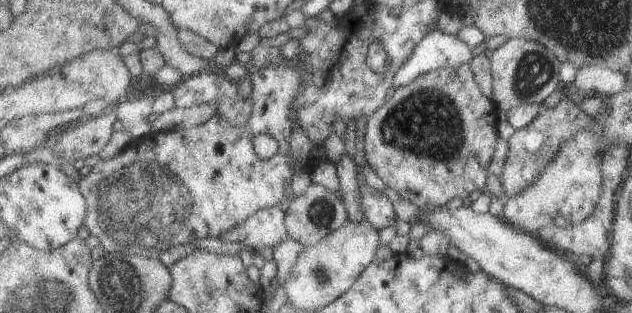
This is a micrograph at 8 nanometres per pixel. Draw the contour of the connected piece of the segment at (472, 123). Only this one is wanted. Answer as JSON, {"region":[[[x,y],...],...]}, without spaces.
{"region":[[[463,65],[461,68],[449,67],[440,71],[431,71],[429,74],[424,74],[421,78],[418,78],[413,84],[396,89],[394,95],[388,99],[388,103],[369,118],[365,144],[366,158],[371,168],[384,183],[391,186],[391,188],[395,188],[403,198],[411,200],[413,204],[417,204],[421,209],[433,208],[433,210],[437,210],[437,208],[443,208],[455,198],[469,198],[473,192],[477,192],[477,190],[483,191],[488,188],[490,167],[493,156],[497,152],[497,144],[500,142],[499,130],[497,130],[499,128],[499,111],[493,99],[483,94],[483,90],[475,80],[475,74],[473,74],[470,65]]]}

